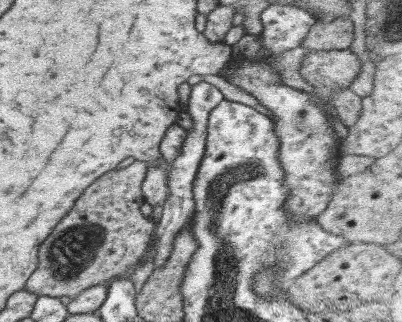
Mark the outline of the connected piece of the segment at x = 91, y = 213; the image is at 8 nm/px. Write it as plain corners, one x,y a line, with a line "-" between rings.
135,160
124,169
104,173
84,191
72,211
42,243
40,263
27,279
28,292
74,298
92,286
109,285
114,278
130,275
136,269
152,243
152,232
157,225
140,212
140,206
145,203
141,187
147,171
148,163

